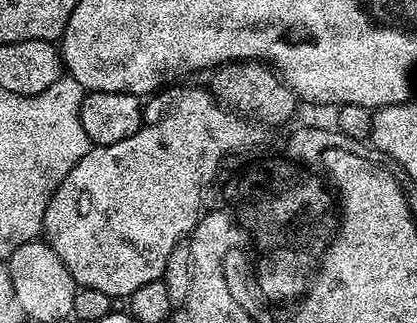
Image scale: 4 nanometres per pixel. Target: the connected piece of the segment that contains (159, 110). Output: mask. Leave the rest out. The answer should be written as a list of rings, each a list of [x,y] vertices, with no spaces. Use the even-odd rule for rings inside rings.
[[[166,86],[160,92],[148,97],[143,108],[141,128],[135,134],[131,134],[131,138],[123,138],[123,142],[115,142],[114,144],[98,144],[90,147],[89,152],[83,154],[83,158],[79,158],[76,166],[69,171],[67,178],[63,178],[63,182],[54,190],[53,196],[49,200],[49,205],[45,211],[44,239],[53,247],[55,254],[59,254],[63,266],[67,266],[67,270],[71,272],[71,278],[80,287],[100,290],[102,294],[114,298],[120,298],[120,296],[127,298],[132,292],[139,290],[139,286],[147,286],[147,282],[162,279],[171,250],[192,233],[202,215],[203,207],[201,208],[201,204],[203,205],[205,195],[202,191],[202,184],[209,182],[211,177],[218,175],[223,161],[229,155],[226,148],[233,148],[233,145],[245,145],[245,142],[249,141],[252,135],[253,125],[242,119],[236,120],[233,116],[229,116],[229,109],[213,95],[208,87],[177,87],[181,86]]]

